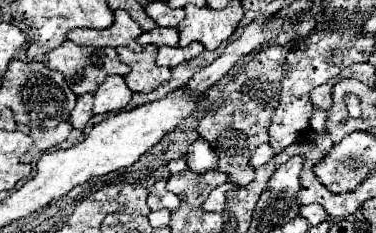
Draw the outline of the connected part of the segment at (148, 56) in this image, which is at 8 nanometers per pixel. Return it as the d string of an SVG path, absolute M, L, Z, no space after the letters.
M145 45L141 53L133 53L129 47L119 47L117 53L121 61L131 67L131 73L125 77L125 83L131 91L151 93L171 77L169 67L155 65L155 57L157 57L155 45Z

